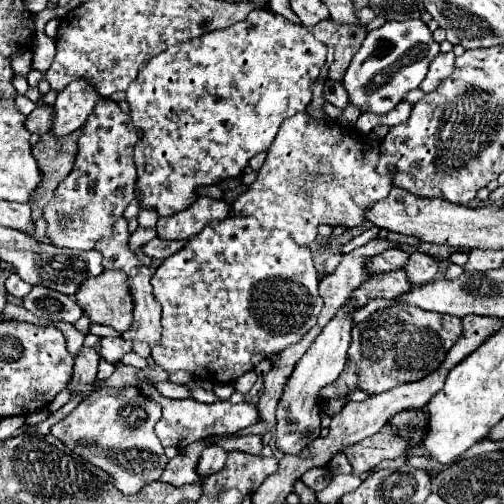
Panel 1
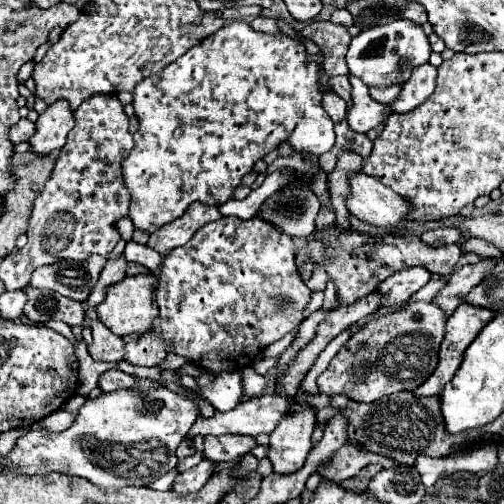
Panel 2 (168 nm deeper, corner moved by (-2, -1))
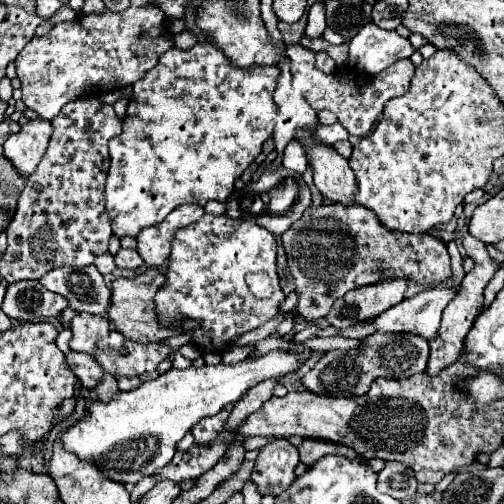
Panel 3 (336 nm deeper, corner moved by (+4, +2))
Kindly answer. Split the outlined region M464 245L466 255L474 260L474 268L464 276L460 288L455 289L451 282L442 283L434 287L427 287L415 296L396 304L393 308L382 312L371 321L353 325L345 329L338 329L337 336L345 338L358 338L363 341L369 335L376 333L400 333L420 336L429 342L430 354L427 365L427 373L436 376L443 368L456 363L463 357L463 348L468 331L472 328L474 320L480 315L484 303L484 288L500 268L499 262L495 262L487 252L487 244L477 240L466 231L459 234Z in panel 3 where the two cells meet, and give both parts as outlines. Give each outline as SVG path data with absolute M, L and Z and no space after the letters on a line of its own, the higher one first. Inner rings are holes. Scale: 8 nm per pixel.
M466 231L461 232L459 238L462 241L462 245L464 245L466 255L474 260L474 268L464 276L460 288L457 290L456 297L442 311L440 329L435 338L429 343L430 354L427 373L430 376L436 376L438 372L443 371L443 368L447 368L447 366L456 363L456 360L463 357L463 352L465 352L463 346L465 339L467 339L468 331L472 328L474 320L480 315L483 307L484 288L493 278L492 276L494 276L496 270L500 268L499 262L495 262L488 254L487 244L477 240L477 238L474 238Z
M451 282L442 283L434 287L427 287L424 291L418 292L415 296L382 312L382 314L371 319L371 321L349 326L345 329L338 329L337 336L358 338L358 340L363 341L369 335L376 333L400 333L420 336L420 338L424 338L424 340L430 343L440 329L442 311L446 308L446 305L456 297L456 293L457 289L452 286Z

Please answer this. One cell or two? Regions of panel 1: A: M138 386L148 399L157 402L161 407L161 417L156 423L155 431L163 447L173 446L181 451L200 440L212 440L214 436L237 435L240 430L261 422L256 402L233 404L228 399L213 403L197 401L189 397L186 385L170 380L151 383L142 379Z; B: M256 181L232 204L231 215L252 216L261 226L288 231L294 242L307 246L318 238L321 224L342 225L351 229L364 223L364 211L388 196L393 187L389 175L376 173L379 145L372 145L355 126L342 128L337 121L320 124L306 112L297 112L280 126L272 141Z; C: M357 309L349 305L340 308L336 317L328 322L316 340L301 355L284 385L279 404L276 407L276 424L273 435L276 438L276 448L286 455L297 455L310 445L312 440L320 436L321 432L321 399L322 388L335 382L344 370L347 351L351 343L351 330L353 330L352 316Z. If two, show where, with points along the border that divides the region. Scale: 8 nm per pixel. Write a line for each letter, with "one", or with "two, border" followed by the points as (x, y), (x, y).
A: two, border (153, 383), (152, 386), (164, 396), (183, 399), (189, 397)
B: one
C: one

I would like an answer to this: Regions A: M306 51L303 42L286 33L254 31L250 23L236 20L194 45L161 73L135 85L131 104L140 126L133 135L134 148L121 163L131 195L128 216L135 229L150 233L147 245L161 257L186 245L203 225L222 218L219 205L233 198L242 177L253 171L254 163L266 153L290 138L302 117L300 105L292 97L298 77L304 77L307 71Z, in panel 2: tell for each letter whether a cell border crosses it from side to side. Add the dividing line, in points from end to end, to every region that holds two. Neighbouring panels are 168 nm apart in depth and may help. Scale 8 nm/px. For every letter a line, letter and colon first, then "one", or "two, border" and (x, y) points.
A: two, border (218, 206), (194, 201), (182, 214), (150, 234)

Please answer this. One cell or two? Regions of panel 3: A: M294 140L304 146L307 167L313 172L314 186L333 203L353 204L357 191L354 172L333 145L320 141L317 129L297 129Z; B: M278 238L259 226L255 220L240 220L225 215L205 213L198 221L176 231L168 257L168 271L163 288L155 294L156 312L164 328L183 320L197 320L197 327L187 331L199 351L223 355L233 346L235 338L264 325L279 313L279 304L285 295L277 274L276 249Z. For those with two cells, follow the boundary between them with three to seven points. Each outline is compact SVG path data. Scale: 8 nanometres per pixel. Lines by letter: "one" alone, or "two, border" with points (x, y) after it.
A: one
B: one

